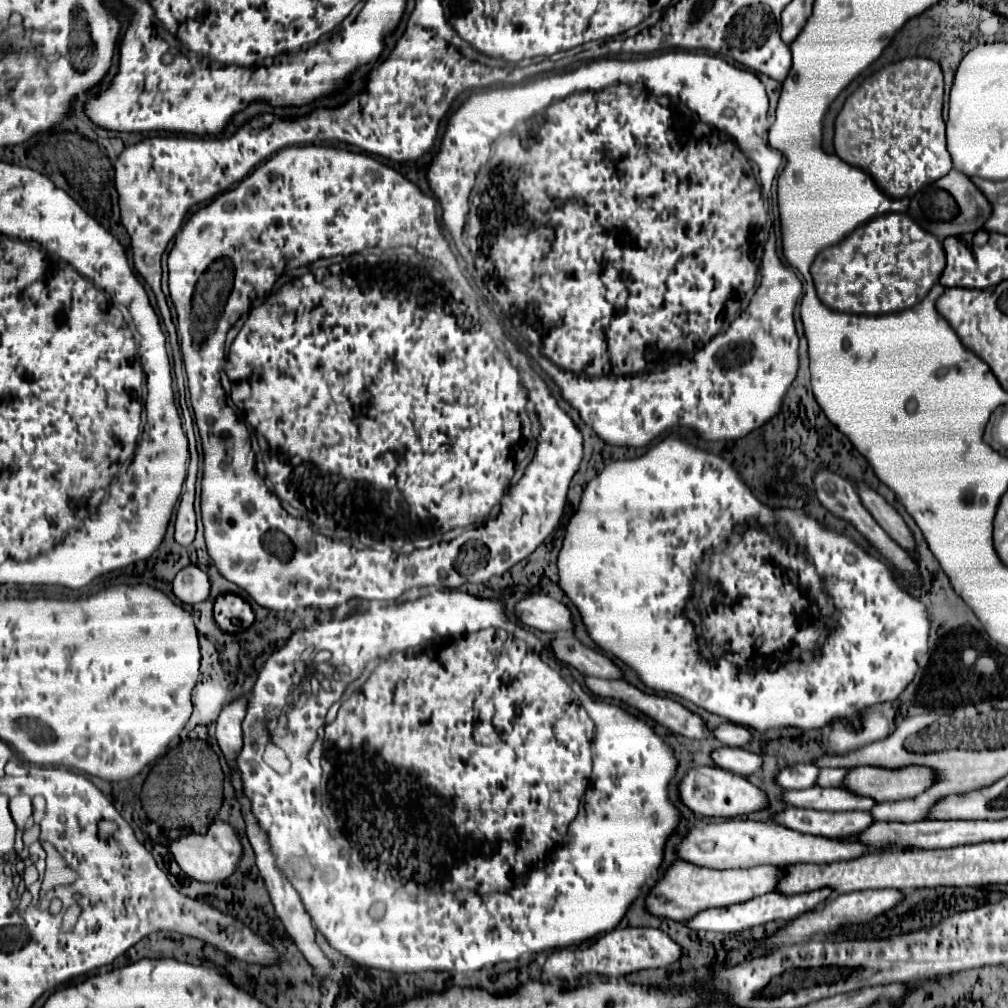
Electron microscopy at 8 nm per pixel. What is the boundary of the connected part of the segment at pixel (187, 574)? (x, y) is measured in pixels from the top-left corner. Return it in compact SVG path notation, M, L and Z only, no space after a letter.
M198 565L184 567L172 581L174 595L184 603L200 603L210 597L210 579Z

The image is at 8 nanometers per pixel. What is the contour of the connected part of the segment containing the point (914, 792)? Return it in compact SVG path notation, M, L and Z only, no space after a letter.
M864 765L852 769L844 781L852 793L860 793L876 801L912 799L932 787L932 783L936 783L936 771L922 765L906 765L900 769Z

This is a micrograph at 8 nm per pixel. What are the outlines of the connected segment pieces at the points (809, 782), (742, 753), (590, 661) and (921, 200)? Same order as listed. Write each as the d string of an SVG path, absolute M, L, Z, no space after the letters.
M800 763L800 765L782 769L776 777L776 783L784 789L808 789L808 787L816 785L818 773L820 773L820 769L816 765Z
M722 747L722 749L712 751L712 759L720 769L726 769L730 773L738 773L742 777L762 771L762 757L748 751L748 749Z
M562 633L552 641L554 655L576 667L580 673L588 677L598 677L598 679L622 679L624 671L606 655L582 645L574 635Z
M952 169L948 175L934 181L932 185L924 187L920 193L916 193L908 207L908 215L916 219L916 223L922 225L922 229L934 233L938 239L980 231L986 219L990 217L990 211L992 205L984 197L984 193L964 173L956 169Z

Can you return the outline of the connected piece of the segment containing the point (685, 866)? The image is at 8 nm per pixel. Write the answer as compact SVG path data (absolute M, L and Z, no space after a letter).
M678 859L668 867L666 875L654 885L652 893L646 899L646 907L650 913L658 917L668 917L674 921L690 921L704 909L728 907L770 893L782 879L784 879L784 867L776 865L760 865L750 869L710 869Z

